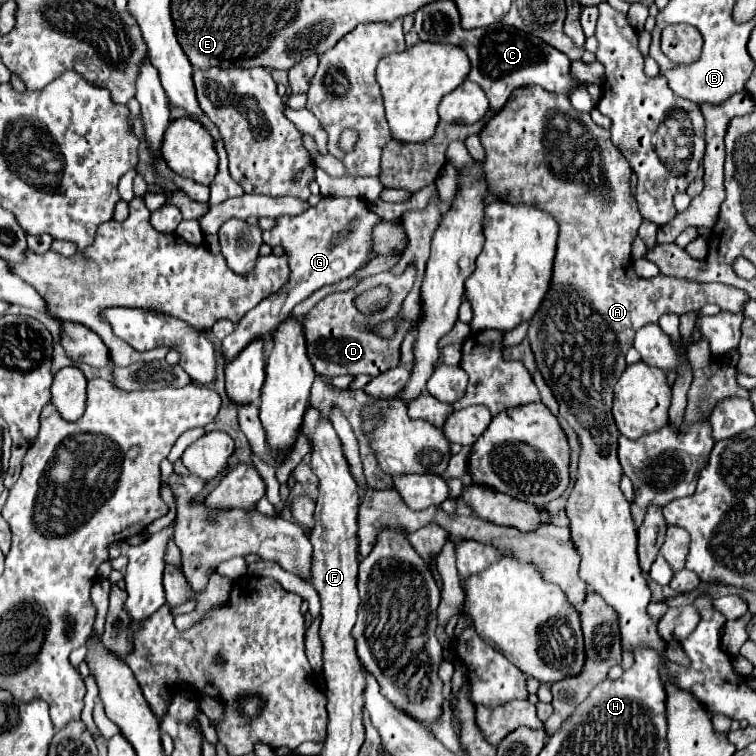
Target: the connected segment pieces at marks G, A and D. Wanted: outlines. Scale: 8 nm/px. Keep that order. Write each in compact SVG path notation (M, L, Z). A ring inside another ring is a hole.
M322 197L316 207L310 207L302 215L278 217L276 225L264 231L264 243L272 243L272 247L284 247L292 271L290 281L288 285L284 285L284 289L260 301L240 319L236 331L222 343L226 357L238 355L238 351L242 351L242 347L246 347L250 339L258 339L258 335L262 335L264 339L266 335L274 333L278 323L282 323L290 315L294 305L304 301L316 289L338 283L352 275L356 269L364 267L372 253L372 231L378 223L382 223L382 217L372 213L368 203L356 197ZM336 235L340 235L338 241L332 241Z
M542 87L516 89L502 111L480 131L480 143L486 149L482 171L496 199L514 205L534 205L552 215L558 223L558 251L554 259L552 287L548 291L548 299L542 301L538 313L530 321L528 337L538 371L558 399L560 415L576 431L582 445L576 485L566 505L572 541L582 557L580 575L610 607L614 607L620 623L622 647L626 651L634 653L638 647L648 647L658 651L660 657L666 657L666 641L658 635L656 621L646 611L650 603L650 587L638 565L638 537L630 513L630 503L620 491L622 467L616 455L616 439L620 433L612 417L612 389L626 369L624 357L632 347L634 335L640 327L656 323L664 313L684 315L688 311L698 311L706 303L716 303L722 311L742 313L750 297L742 289L726 287L720 283L694 283L662 274L652 279L636 275L630 263L630 249L632 239L642 223L642 215L630 195L628 181L632 169L620 151L612 145L610 131L598 127L590 119L590 113L582 113L582 117L568 117L570 113L572 105L564 95L554 95Z
M408 267L400 277L392 273L378 273L372 277L362 279L354 289L348 289L344 293L330 293L326 295L318 305L310 309L310 313L302 319L302 329L304 329L304 339L306 339L306 355L318 375L324 377L336 377L336 375L370 375L376 377L392 367L398 365L400 357L400 343L404 335L410 331L410 323L400 321L398 323L398 335L394 339L382 339L380 335L374 335L374 327L378 323L386 323L386 319L394 321L398 319L398 311L402 309L402 299L408 295L410 287L414 283L414 269ZM366 285L388 285L392 291L392 301L388 309L384 311L384 319L380 317L364 317L358 313L354 307L356 295L360 295Z

